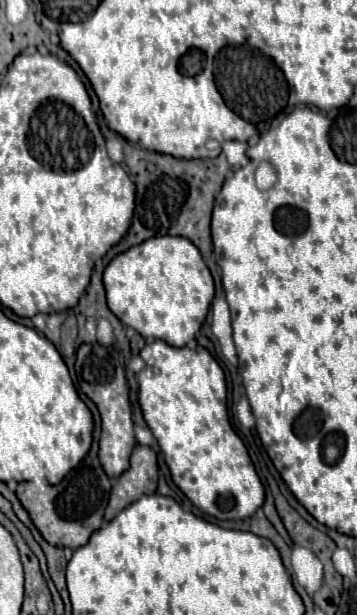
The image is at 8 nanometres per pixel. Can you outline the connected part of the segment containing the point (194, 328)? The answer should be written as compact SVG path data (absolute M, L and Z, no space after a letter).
M159 236L133 246L131 250L119 254L103 274L103 284L107 290L109 310L127 326L135 328L143 338L159 338L171 346L185 346L195 338L199 328L203 326L209 306L215 296L213 276L207 264L201 258L199 248L183 238L183 236Z

